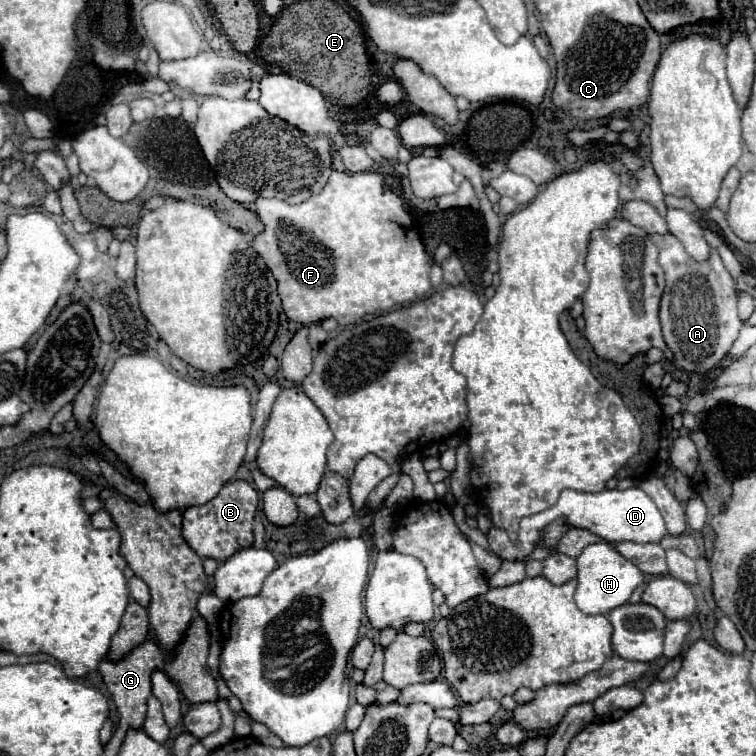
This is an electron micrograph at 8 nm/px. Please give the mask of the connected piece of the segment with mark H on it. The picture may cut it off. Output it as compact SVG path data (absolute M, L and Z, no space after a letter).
M605 540L597 544L589 544L589 548L585 548L577 558L577 568L579 568L577 574L579 584L575 590L575 604L585 614L607 614L613 608L627 604L633 590L645 580L643 572L631 560L623 558L615 550L615 546Z

